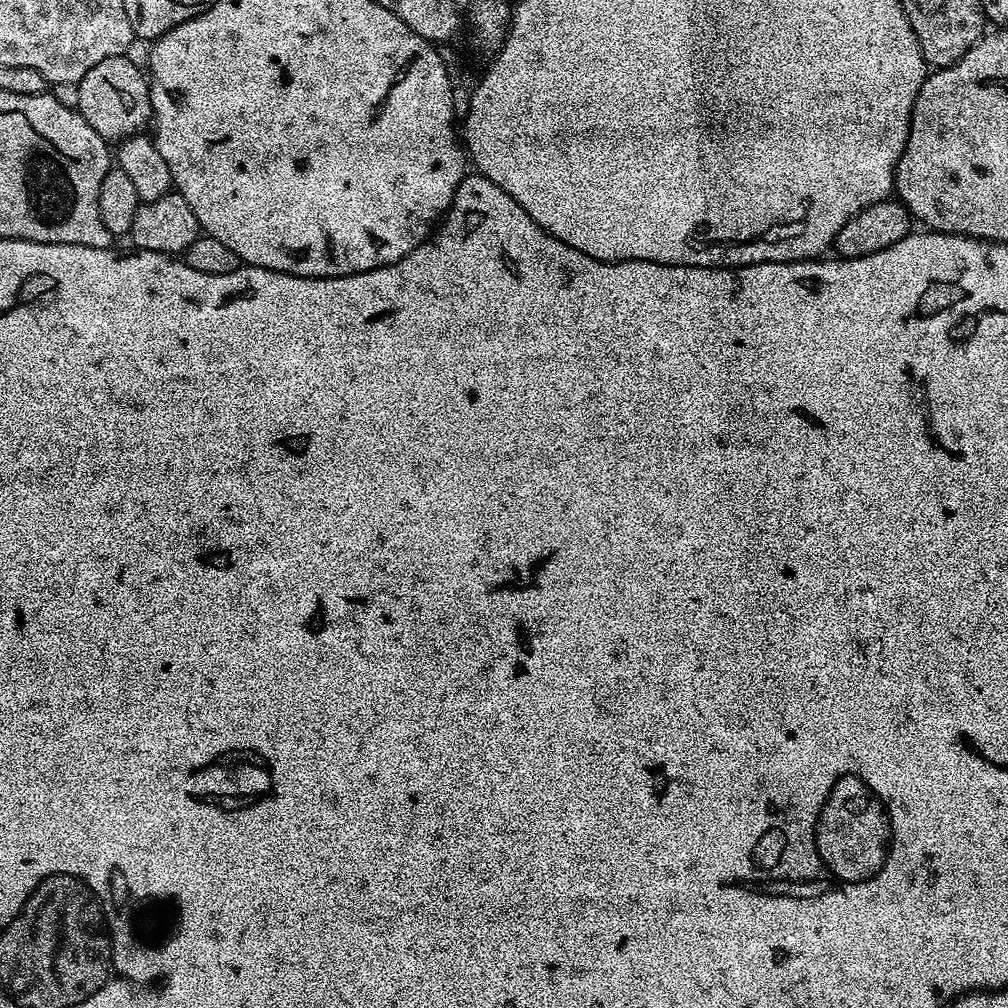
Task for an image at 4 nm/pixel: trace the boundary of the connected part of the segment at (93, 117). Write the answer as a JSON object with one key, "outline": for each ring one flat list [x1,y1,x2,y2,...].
{"outline":[[127,55,114,58,102,58,98,66,86,70,86,74,75,85,76,111,94,126,102,139,109,142,119,142,128,136,135,136,141,131,144,123,152,120,152,93,150,80,145,69,140,68,134,61,128,60]]}

